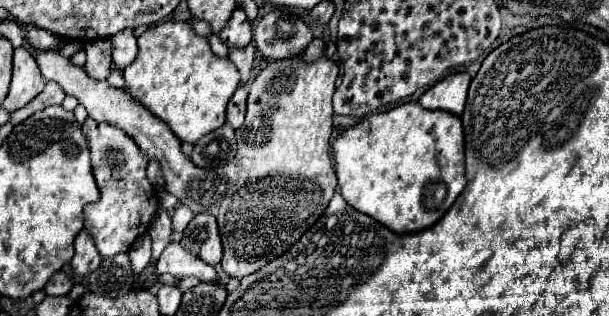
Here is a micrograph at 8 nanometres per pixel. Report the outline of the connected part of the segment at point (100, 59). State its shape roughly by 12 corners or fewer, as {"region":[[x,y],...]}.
{"region":[[112,43],[86,45],[84,71],[104,81],[112,71]]}

